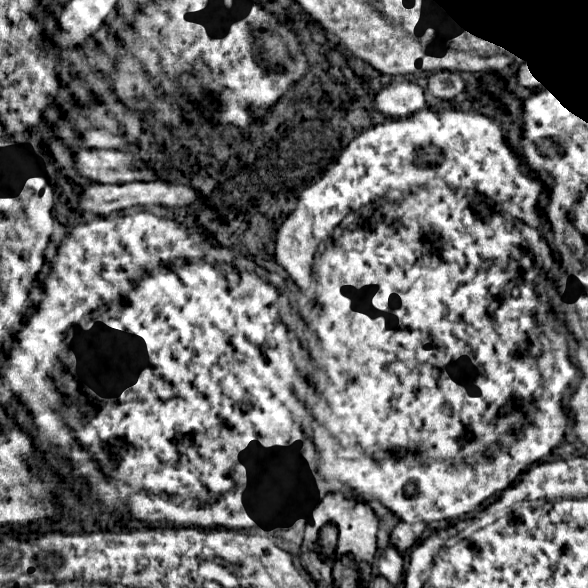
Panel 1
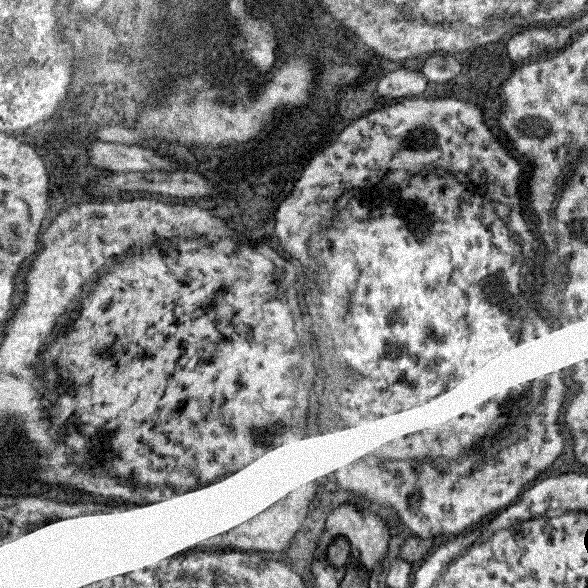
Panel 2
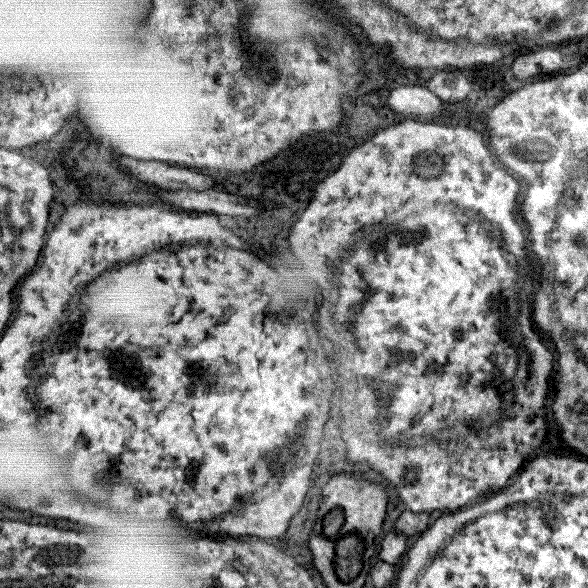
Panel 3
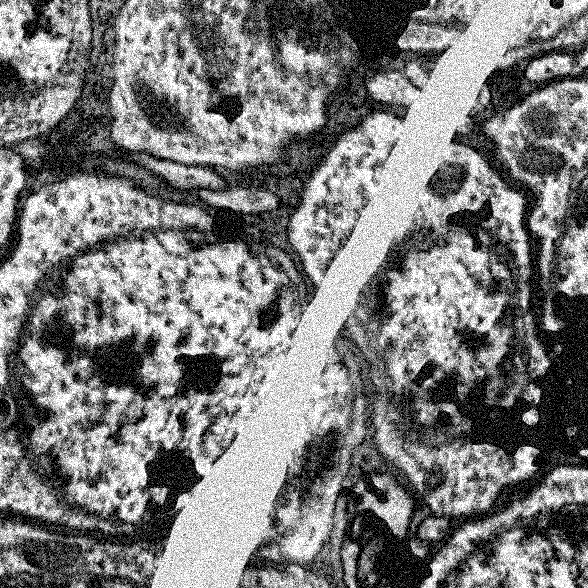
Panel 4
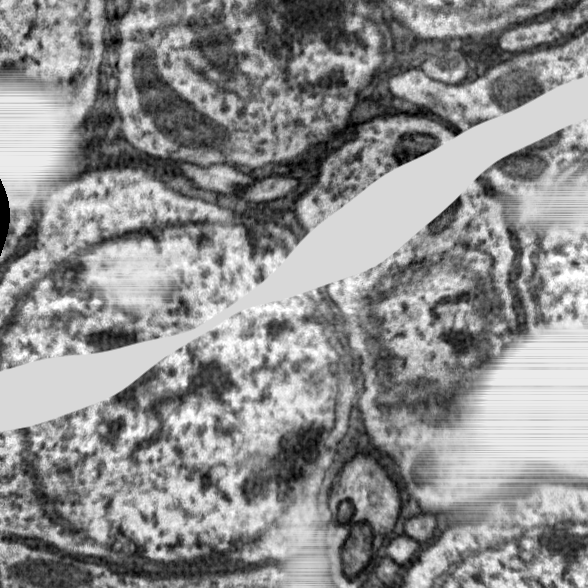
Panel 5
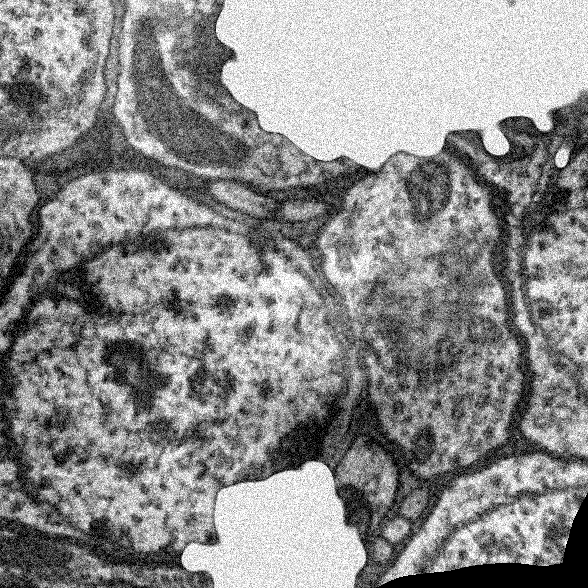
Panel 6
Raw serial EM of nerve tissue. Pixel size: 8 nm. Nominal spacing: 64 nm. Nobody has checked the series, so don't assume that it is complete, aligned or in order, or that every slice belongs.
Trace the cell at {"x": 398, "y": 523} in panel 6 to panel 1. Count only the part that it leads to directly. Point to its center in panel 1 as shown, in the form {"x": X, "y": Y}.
{"x": 391, "y": 563}

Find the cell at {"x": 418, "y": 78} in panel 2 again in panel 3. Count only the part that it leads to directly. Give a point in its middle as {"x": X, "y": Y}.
{"x": 413, "y": 101}

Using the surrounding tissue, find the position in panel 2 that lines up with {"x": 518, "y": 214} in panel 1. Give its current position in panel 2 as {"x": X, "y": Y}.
{"x": 511, "y": 194}

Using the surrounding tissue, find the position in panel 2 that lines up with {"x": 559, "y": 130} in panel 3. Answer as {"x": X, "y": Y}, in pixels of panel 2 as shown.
{"x": 551, "y": 107}

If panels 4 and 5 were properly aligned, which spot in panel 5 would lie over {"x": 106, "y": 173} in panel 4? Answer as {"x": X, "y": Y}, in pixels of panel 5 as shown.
{"x": 123, "y": 177}

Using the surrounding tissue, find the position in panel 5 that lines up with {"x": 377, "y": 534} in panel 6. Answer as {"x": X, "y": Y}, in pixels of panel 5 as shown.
{"x": 382, "y": 545}

